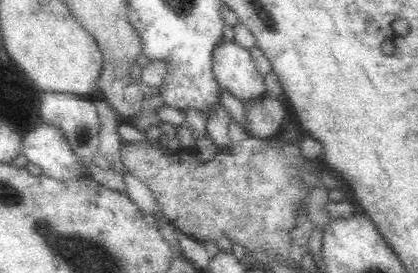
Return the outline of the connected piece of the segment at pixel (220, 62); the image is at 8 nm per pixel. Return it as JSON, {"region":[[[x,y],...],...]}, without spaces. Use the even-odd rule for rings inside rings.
{"region":[[[235,42],[221,43],[213,55],[213,68],[222,91],[244,106],[270,99],[264,77],[254,66],[250,53]]]}

